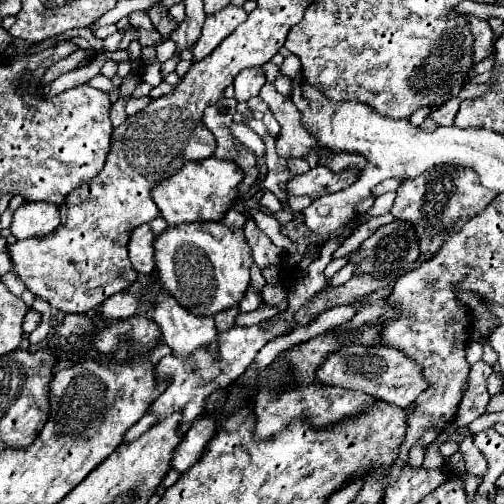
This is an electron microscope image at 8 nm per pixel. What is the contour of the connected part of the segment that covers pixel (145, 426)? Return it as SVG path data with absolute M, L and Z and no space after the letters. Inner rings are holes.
M146 413L126 435L124 435L124 441L132 441L132 439L136 439L136 437L140 437L144 431L148 431L152 425L156 423L156 417L154 417L154 413Z

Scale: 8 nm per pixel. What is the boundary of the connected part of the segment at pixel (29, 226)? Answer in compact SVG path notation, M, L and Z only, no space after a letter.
M26 201L14 211L12 235L16 239L46 237L60 225L58 207L46 201Z

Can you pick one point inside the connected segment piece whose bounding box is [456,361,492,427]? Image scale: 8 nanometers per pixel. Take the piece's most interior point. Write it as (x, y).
(474, 404)

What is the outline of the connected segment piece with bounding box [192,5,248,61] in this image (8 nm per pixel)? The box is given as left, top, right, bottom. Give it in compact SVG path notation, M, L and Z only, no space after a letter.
M228 5L218 13L206 15L204 27L202 27L202 37L196 41L192 53L196 61L202 61L208 57L240 23L244 23L248 13L242 7Z

